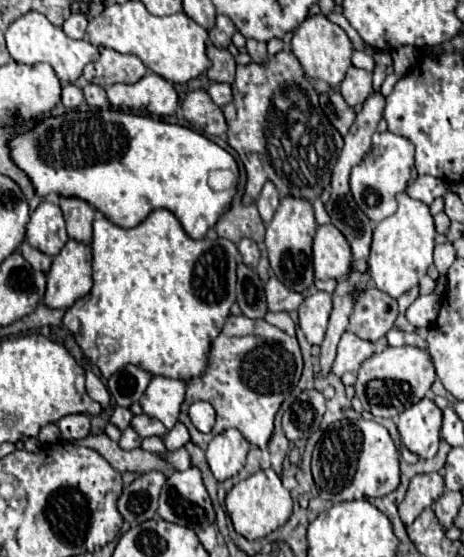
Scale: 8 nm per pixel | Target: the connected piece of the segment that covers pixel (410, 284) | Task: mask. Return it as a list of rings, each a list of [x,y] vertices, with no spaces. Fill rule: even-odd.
[[[400,192],[396,198],[398,210],[374,226],[374,240],[368,260],[370,284],[374,284],[378,290],[384,290],[392,298],[398,298],[418,286],[420,278],[432,264],[432,250],[436,238],[430,208],[424,202],[410,198],[406,192]]]

